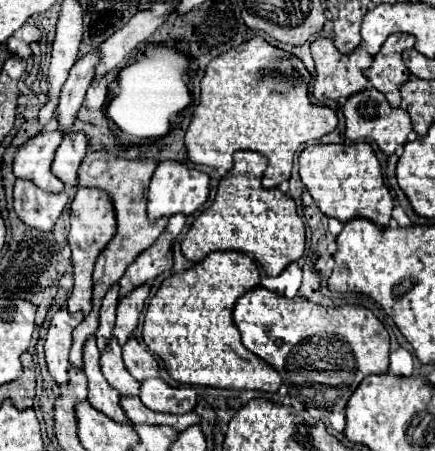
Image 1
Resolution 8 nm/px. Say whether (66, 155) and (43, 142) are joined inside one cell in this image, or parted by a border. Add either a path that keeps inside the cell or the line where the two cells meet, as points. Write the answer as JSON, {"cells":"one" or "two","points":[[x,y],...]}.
{"cells":"two","points":[[65,134],[51,164],[53,174],[62,181],[65,187]]}

